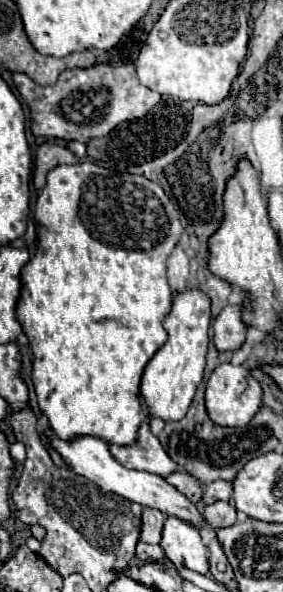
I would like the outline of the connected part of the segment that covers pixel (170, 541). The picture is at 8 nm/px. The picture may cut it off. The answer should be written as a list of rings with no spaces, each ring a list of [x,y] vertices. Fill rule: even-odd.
[[[169,516],[165,520],[161,548],[165,550],[165,556],[177,568],[185,566],[185,568],[199,572],[199,574],[209,572],[207,548],[203,544],[199,532],[191,524],[187,524],[175,516]]]

